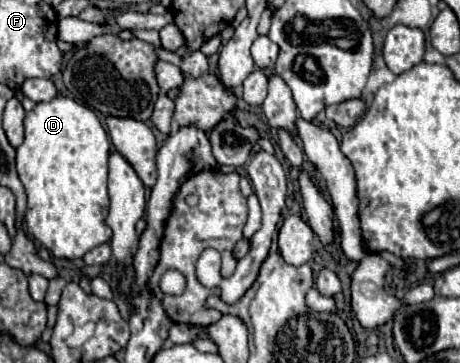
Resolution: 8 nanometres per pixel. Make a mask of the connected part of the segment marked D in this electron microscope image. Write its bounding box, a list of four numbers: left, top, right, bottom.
[17,95,111,259]

